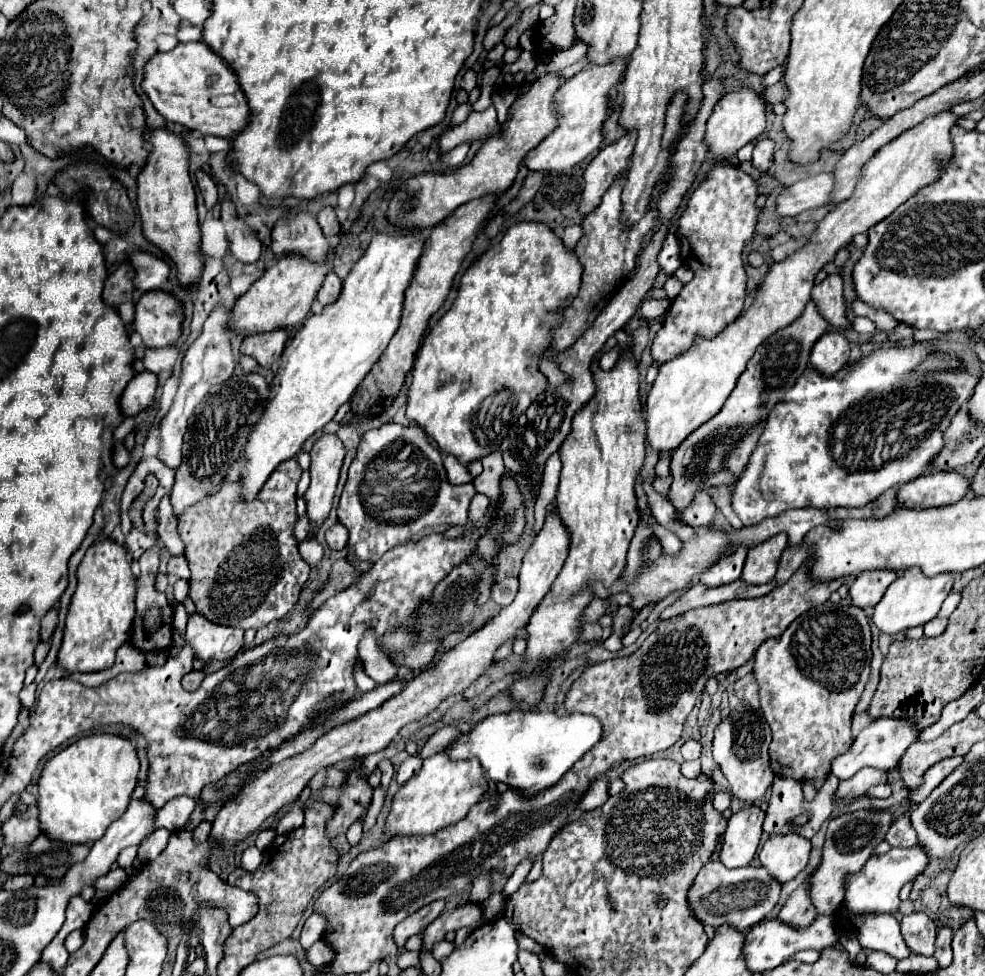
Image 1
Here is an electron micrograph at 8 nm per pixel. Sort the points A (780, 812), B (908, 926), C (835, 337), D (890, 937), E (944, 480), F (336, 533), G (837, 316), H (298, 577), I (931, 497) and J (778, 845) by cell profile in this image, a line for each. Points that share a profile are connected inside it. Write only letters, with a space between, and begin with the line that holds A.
A
B
C
D
E I
F
G
H
J

